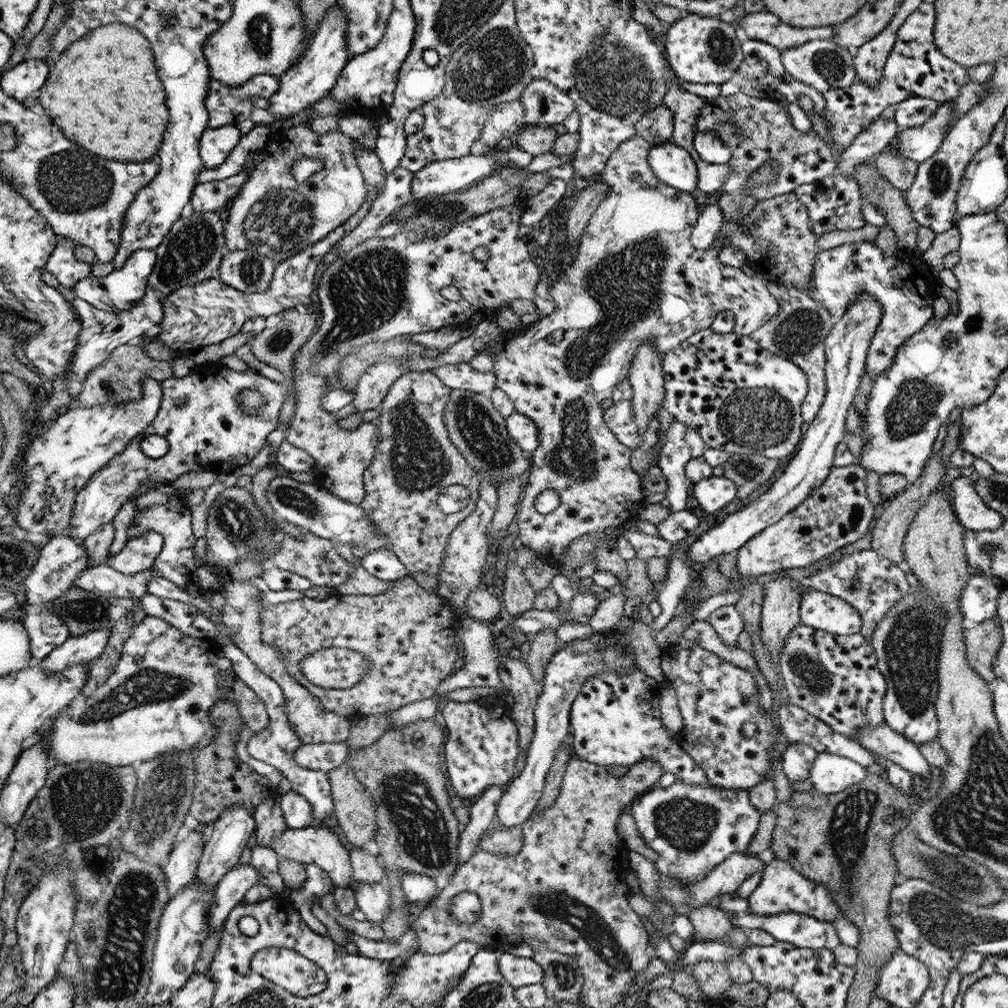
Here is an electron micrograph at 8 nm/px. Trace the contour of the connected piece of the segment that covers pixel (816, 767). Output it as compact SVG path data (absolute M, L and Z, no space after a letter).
M820 752L812 763L807 779L812 782L812 790L828 795L844 791L866 776L865 768L858 762Z

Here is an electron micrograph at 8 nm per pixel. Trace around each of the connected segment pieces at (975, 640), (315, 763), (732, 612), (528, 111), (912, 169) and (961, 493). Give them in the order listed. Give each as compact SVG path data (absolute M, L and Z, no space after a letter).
M997 614L980 624L968 624L964 628L966 660L970 668L974 668L974 672L978 672L990 685L995 679L994 659L1002 639L1002 627Z
M346 740L338 743L304 744L293 752L293 760L300 764L301 768L328 774L330 770L335 770L344 763L348 755L349 747Z
M724 605L717 608L709 615L707 621L718 632L718 636L722 638L726 646L736 648L738 634L744 631L744 621L735 605Z
M536 77L524 88L519 98L524 105L527 125L556 126L575 112L573 100L548 80Z
M896 140L890 142L884 150L880 150L878 155L873 157L872 163L876 165L876 169L882 177L886 177L894 188L903 191L905 194L916 178L919 164L914 160L896 156L894 154L894 151L896 151L894 143L896 143Z
M960 476L950 485L955 515L965 531L998 530L1002 526L1004 517L984 504L974 488L973 476Z

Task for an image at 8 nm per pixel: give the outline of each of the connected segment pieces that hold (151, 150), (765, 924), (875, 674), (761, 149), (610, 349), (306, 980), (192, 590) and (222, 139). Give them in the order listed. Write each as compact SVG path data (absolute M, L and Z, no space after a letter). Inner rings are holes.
M120 23L95 28L77 42L70 43L56 64L51 61L49 79L38 97L39 108L46 110L48 116L54 116L54 124L58 124L70 140L82 144L82 148L90 148L90 152L98 152L98 156L106 156L106 160L148 160L158 152L170 122L166 92L156 76L153 46L136 28Z
M752 912L728 914L731 924L738 928L762 929L776 941L784 941L807 949L830 949L840 944L840 936L831 922L815 919L799 912L781 912L776 915L756 915Z
M799 623L794 630L790 630L777 663L780 668L782 684L787 691L785 701L822 720L822 722L832 727L835 732L844 734L847 738L859 744L859 730L862 727L884 724L882 701L884 701L887 686L884 675L878 668L878 658L874 654L874 648L866 640L866 637L862 636L862 633L838 636Z
M742 92L730 96L702 97L702 102L704 105L696 119L696 133L716 134L730 148L732 154L727 164L734 171L724 181L721 193L735 194L746 188L754 170L758 170L766 162L776 162L778 169L768 185L752 189L750 194L746 194L755 201L792 192L802 184L824 180L837 171L837 163L828 144L814 130L800 132L798 128L794 128L785 105Z
M635 134L628 140L622 141L622 144L619 144L618 148L614 149L612 156L606 160L606 166L602 168L598 175L610 185L610 192L607 192L606 198L600 202L598 208L590 217L588 227L584 229L584 233L578 241L578 246L574 248L576 252L574 254L574 262L572 262L572 264L563 264L564 266L562 267L562 272L560 272L558 280L556 280L553 284L554 286L550 288L549 294L555 303L554 312L547 316L548 318L544 317L544 319L540 319L532 329L526 328L524 331L516 332L515 335L508 334L507 337L498 335L498 337L490 339L490 341L482 347L481 354L494 356L493 374L496 378L495 388L500 388L500 390L503 390L510 397L518 413L529 416L530 419L538 425L538 439L540 439L540 444L538 444L536 450L533 450L530 476L528 479L525 479L525 485L523 486L523 508L521 508L517 523L520 531L518 544L526 545L540 554L540 560L546 563L559 564L562 562L562 557L564 557L564 554L568 551L568 547L572 545L574 539L582 535L602 532L610 533L610 531L614 531L616 527L620 527L622 524L636 519L640 509L646 503L645 496L642 494L640 476L630 465L630 453L632 449L623 445L614 436L614 433L610 432L610 428L608 428L604 420L604 412L601 405L602 400L611 398L613 390L627 379L638 345L640 345L642 341L650 339L652 345L658 349L658 353L664 356L664 353L682 344L684 340L694 335L695 332L711 327L716 315L725 311L732 313L736 320L733 332L740 336L750 336L763 324L766 324L768 320L774 318L779 312L778 302L770 295L769 290L766 289L766 283L768 283L768 281L762 279L758 274L748 277L745 276L741 268L733 268L721 264L718 259L718 254L722 247L728 246L725 242L720 247L708 250L698 250L692 247L689 239L696 219L698 219L698 215L700 215L698 212L699 203L694 200L690 193L672 188L654 176L648 164L648 153L650 149L650 143L640 135ZM556 330L564 330L566 333L564 333L564 338L562 338L560 342L553 344L552 340L548 340L548 338L550 338L550 334L556 332ZM548 488L554 488L558 491L559 508L556 508L549 514L539 514L534 508L536 497Z
M262 948L252 957L252 970L298 997L316 996L327 988L326 972L290 948Z
M178 495L166 503L149 506L145 512L136 509L136 516L128 528L127 538L138 538L148 530L160 533L164 537L164 544L152 566L156 574L158 577L168 578L178 588L182 588L186 594L198 596L204 589L200 586L197 575L198 562L194 555L194 543L197 538L194 536L191 522L191 507L186 497Z
M234 126L208 128L201 136L200 153L206 168L220 167L241 140L242 132Z

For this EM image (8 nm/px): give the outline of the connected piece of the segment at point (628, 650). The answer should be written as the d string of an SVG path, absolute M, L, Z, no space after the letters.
M622 618L619 627L608 634L593 632L592 636L586 640L562 644L560 650L546 664L541 685L542 693L537 698L534 709L535 730L527 750L526 766L522 772L517 774L512 783L504 787L496 809L496 820L494 820L494 823L498 822L498 826L502 826L502 828L521 826L534 812L536 804L543 796L545 779L548 770L552 767L556 752L569 735L570 712L574 699L582 689L582 683L588 677L598 675L606 669L622 667L624 671L628 671L628 669L634 669L634 665L638 666L634 650L632 650L632 646L628 646L630 642L625 640L630 638L630 636L626 636L628 634L627 619L629 618Z

